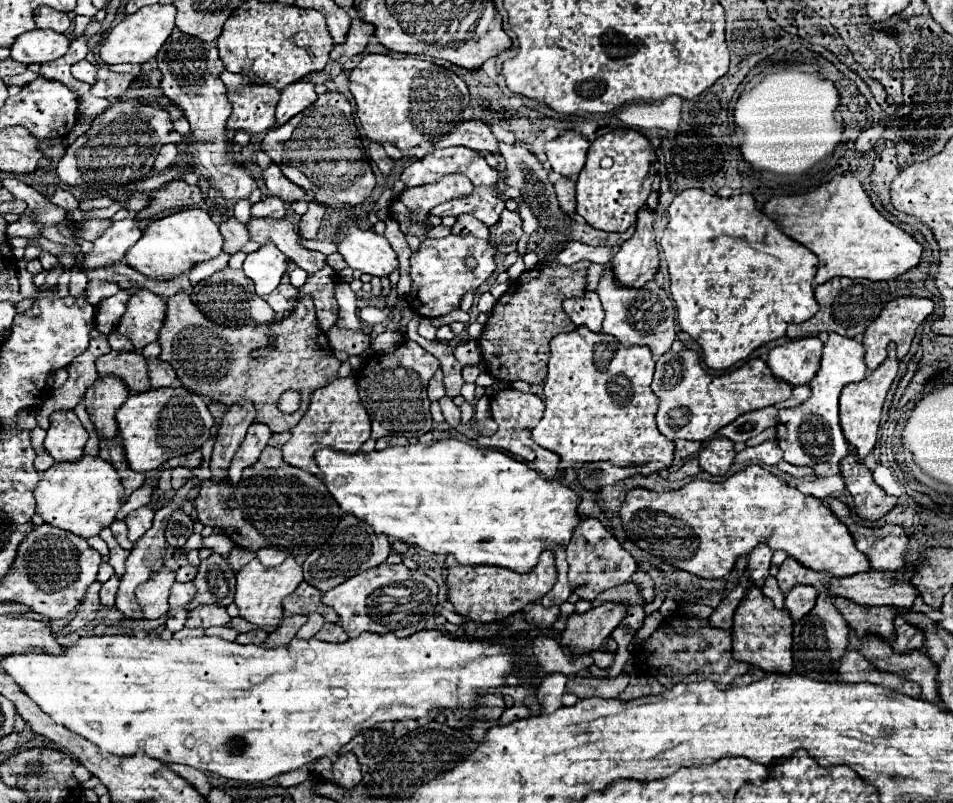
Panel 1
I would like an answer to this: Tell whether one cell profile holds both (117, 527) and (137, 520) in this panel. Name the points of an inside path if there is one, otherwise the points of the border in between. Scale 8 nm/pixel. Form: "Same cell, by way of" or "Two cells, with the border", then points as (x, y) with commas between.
Two cells, with the border (124, 520), (125, 524), (127, 525), (128, 539), (132, 541), (133, 544)

